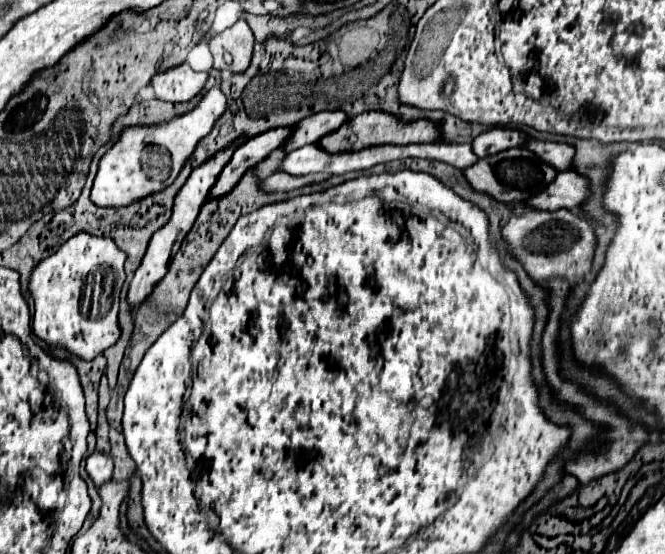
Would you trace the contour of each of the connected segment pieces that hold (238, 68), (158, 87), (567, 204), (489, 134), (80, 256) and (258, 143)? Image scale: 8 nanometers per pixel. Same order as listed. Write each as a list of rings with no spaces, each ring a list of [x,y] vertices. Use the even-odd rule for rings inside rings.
[[[237,20],[231,28],[217,34],[209,42],[215,70],[229,70],[233,74],[245,72],[253,56],[253,32],[245,20]]]
[[[189,64],[177,66],[175,70],[167,70],[153,78],[153,90],[157,100],[165,102],[189,102],[193,100],[207,82],[205,72],[193,72]]]
[[[573,170],[559,172],[557,178],[539,194],[533,194],[525,204],[533,210],[561,210],[575,208],[589,196],[589,180]]]
[[[493,128],[483,134],[479,134],[471,148],[477,158],[487,158],[491,154],[497,154],[499,150],[509,150],[511,146],[523,146],[527,136],[519,130],[509,130],[509,128]]]
[[[77,234],[59,252],[39,262],[31,274],[29,290],[35,300],[33,332],[47,344],[61,344],[83,360],[93,360],[119,340],[119,294],[125,282],[125,254],[111,238]]]
[[[279,128],[279,130],[263,132],[247,142],[243,142],[239,146],[239,150],[233,152],[231,160],[221,170],[221,174],[217,176],[217,182],[209,190],[209,200],[217,200],[217,198],[223,198],[225,194],[229,194],[247,170],[255,168],[269,152],[279,148],[279,142],[283,142],[283,138],[287,138],[287,134],[289,134],[289,128]]]

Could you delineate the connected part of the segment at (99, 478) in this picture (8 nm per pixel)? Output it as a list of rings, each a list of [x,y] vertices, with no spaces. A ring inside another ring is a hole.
[[[93,452],[87,458],[85,470],[87,470],[89,478],[95,482],[95,486],[101,486],[103,482],[107,482],[107,478],[111,478],[113,458],[109,454],[103,454],[103,452]]]

